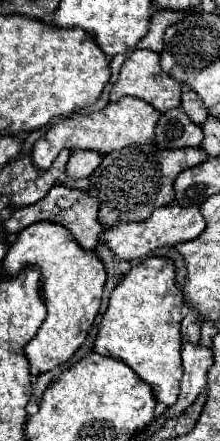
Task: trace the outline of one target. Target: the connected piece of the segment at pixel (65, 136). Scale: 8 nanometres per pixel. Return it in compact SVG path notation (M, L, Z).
M122 97L116 103L108 103L102 111L94 113L78 113L68 119L62 119L60 123L52 125L46 133L46 137L38 139L32 151L34 165L40 169L48 169L54 157L60 153L60 149L94 149L104 155L128 147L128 145L146 145L154 143L154 129L158 125L158 119L162 117L160 111L156 111L150 103L144 103L138 97Z

